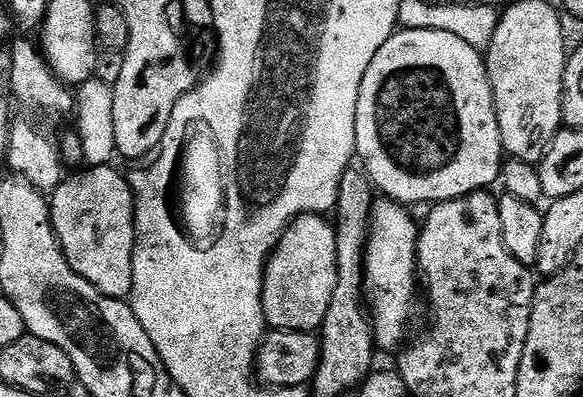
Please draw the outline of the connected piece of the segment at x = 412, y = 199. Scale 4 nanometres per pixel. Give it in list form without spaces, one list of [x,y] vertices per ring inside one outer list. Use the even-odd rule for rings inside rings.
[[[429,29],[396,30],[391,39],[385,41],[385,45],[381,45],[377,57],[373,57],[373,61],[361,81],[361,93],[357,97],[357,141],[355,142],[355,149],[358,158],[360,160],[363,158],[362,170],[367,172],[367,177],[372,184],[384,196],[404,205],[412,205],[411,203],[434,205],[444,203],[447,199],[456,199],[461,195],[490,188],[492,186],[490,183],[494,179],[496,182],[500,178],[505,162],[505,152],[497,125],[495,102],[491,92],[491,82],[487,76],[487,64],[484,56],[477,49],[473,49],[473,45],[465,45],[465,41],[461,41],[461,37],[453,37],[453,33],[430,31]]]

